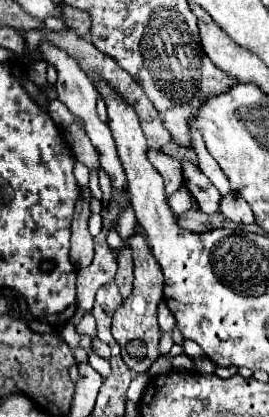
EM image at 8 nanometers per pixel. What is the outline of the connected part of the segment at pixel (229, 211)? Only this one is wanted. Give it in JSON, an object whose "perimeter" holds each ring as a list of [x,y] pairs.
{"perimeter":[[[229,193],[221,199],[219,203],[219,213],[225,215],[229,221],[235,221],[235,223],[253,223],[253,211],[249,211],[249,205],[241,199],[241,195],[237,193]]]}

